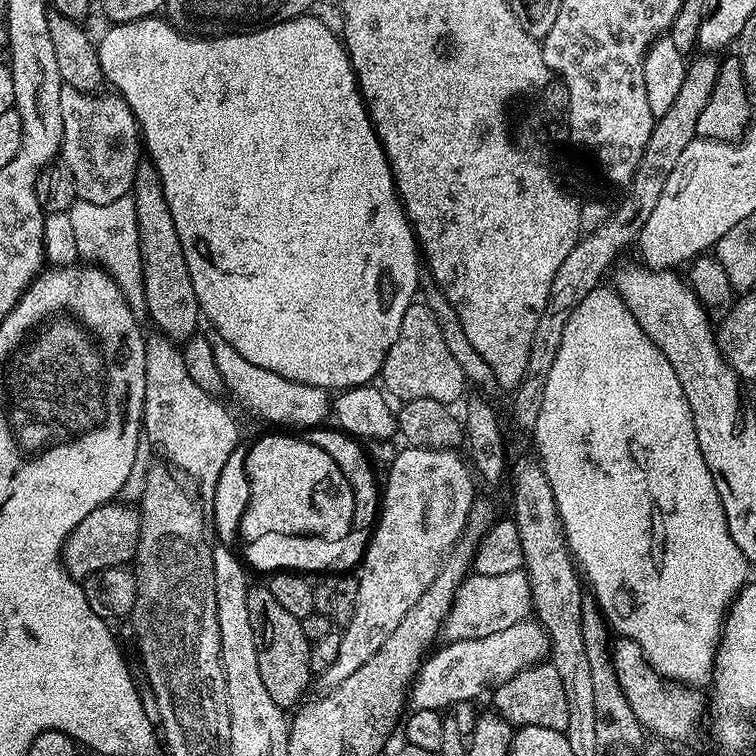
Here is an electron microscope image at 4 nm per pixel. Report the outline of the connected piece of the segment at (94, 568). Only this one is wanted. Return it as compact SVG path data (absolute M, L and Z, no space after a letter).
M131 503L104 504L98 510L86 514L86 518L82 518L82 522L78 522L78 526L64 540L64 568L75 580L83 582L96 572L127 565L135 557L139 537L140 514Z

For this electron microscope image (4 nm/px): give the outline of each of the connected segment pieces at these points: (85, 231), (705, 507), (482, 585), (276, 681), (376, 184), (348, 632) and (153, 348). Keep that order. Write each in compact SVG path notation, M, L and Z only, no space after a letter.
M131 195L114 198L114 202L95 204L77 199L67 210L72 231L72 246L84 262L99 262L114 278L118 290L125 294L143 293L142 254L138 236L138 214Z
M601 286L590 290L570 314L570 322L566 322L566 331L562 333L562 346L558 346L554 366L550 366L550 374L546 378L546 394L542 394L542 410L538 410L538 422L534 429L536 448L540 451L538 461L544 468L550 488L554 492L554 501L557 502L568 548L587 587L592 587L591 595L604 613L611 631L620 632L616 634L623 639L638 642L648 664L664 679L680 686L700 686L703 680L713 679L716 649L720 646L724 617L741 588L749 583L750 565L742 550L734 546L734 538L730 538L726 514L722 510L718 490L714 490L714 478L706 466L706 458L702 458L702 450L698 450L694 418L690 414L686 394L682 394L682 382L678 382L678 374L674 374L674 366L670 366L666 354L662 354L658 345L650 342L642 326L638 326L634 314L630 314L620 293L608 288Z
M524 570L511 572L510 574L486 574L485 576L472 574L463 580L460 589L456 591L456 597L452 599L448 617L444 619L442 636L448 642L486 638L486 634L498 634L498 630L506 630L509 626L514 626L518 622L529 619L532 615L531 588L528 585L527 574Z
M266 586L249 587L246 610L250 614L250 626L254 630L254 650L258 650L258 670L262 683L266 685L266 694L270 694L270 699L279 708L295 709L301 703L300 698L307 690L308 683L311 680L313 683L314 680L310 666L310 641L306 634L302 634L300 620L294 618L294 614L289 614Z
M313 14L295 16L293 20L283 20L277 24L271 24L265 28L254 28L250 32L236 32L232 36L193 36L185 34L167 19L159 15L147 16L134 22L125 24L112 24L109 32L101 40L98 40L96 53L100 59L100 69L105 81L113 84L115 91L130 106L130 110L136 119L136 125L140 127L140 138L146 149L147 159L158 170L162 178L162 190L166 194L166 202L170 206L170 214L174 214L174 226L178 230L178 238L182 242L182 254L186 254L186 266L190 266L190 278L194 282L194 294L200 303L200 310L205 321L209 320L211 327L218 334L222 334L226 341L238 350L238 354L265 370L272 370L283 378L292 379L294 382L306 383L310 386L327 390L343 390L346 388L359 388L373 383L372 380L381 375L384 359L394 346L398 338L398 330L402 326L402 314L417 299L422 275L422 260L418 255L418 241L412 230L411 223L398 199L396 185L392 174L392 165L388 162L388 155L384 153L384 147L376 139L376 131L372 128L372 120L368 117L368 107L364 105L364 97L360 94L360 83L356 81L356 71L352 69L352 60L348 57L348 50L339 35L336 36Z
M404 446L397 451L394 462L388 467L386 479L382 484L382 503L380 506L379 517L371 529L368 548L364 552L364 557L360 561L358 568L358 596L357 605L354 606L354 616L349 624L342 628L340 632L340 645L338 646L338 658L334 658L334 662L329 666L325 672L319 673L318 684L320 680L321 689L327 690L338 686L350 678L350 674L354 674L354 670L358 670L358 666L362 666L365 662L370 662L370 658L374 658L374 654L378 654L380 647L386 642L386 638L390 638L390 634L394 634L394 630L398 626L398 622L402 622L402 618L406 618L406 614L410 610L410 606L414 606L418 602L418 598L422 598L422 594L426 594L426 590L430 586L430 582L434 582L434 578L439 574L440 568L444 565L445 558L448 553L452 551L460 535L464 533L464 528L468 525L468 515L472 509L473 504L477 503L478 496L476 496L476 484L474 479L473 469L470 467L469 461L463 456L459 456L459 451L451 448L414 448L411 446Z
M152 334L145 343L146 352L146 398L142 432L165 456L167 463L177 473L189 476L196 483L199 499L210 502L214 498L215 486L222 466L241 443L240 428L236 420L223 408L217 397L202 386L196 385L190 374L186 374L183 351L165 336Z

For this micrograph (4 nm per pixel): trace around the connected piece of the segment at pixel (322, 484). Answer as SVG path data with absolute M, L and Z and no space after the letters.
M288 435L292 436L264 436L261 440L250 444L248 457L245 460L245 472L249 478L249 504L242 514L239 535L248 542L261 537L262 534L276 532L320 532L320 536L344 536L344 528L350 527L354 518L354 492L350 490L350 482L346 482L346 474L338 470L338 462L334 462L334 458L326 454L326 450L318 450L318 446L311 444L307 438L300 437L299 440L296 437L299 435Z

